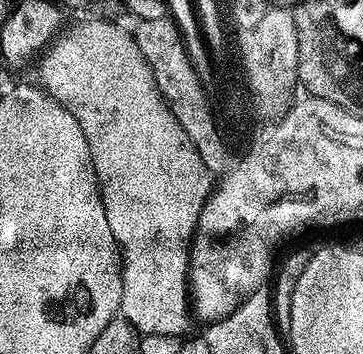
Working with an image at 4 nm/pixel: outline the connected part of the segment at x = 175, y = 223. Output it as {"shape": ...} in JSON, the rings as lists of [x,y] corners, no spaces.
{"shape":[[[91,19],[87,25],[79,25],[71,37],[62,37],[50,48],[51,58],[47,61],[47,82],[45,88],[52,99],[61,103],[81,123],[81,131],[85,131],[85,139],[89,143],[89,155],[93,159],[95,174],[99,180],[99,194],[103,197],[105,219],[109,219],[109,231],[113,231],[113,239],[117,239],[119,251],[123,259],[123,294],[119,304],[121,316],[134,327],[140,335],[169,335],[182,338],[188,332],[193,318],[193,305],[189,300],[189,270],[191,268],[191,244],[195,240],[195,229],[199,226],[199,216],[205,207],[207,198],[213,192],[213,180],[207,174],[208,162],[200,157],[198,151],[188,141],[181,127],[175,122],[175,117],[163,101],[163,96],[157,91],[153,75],[126,28],[118,29],[107,19]]]}

